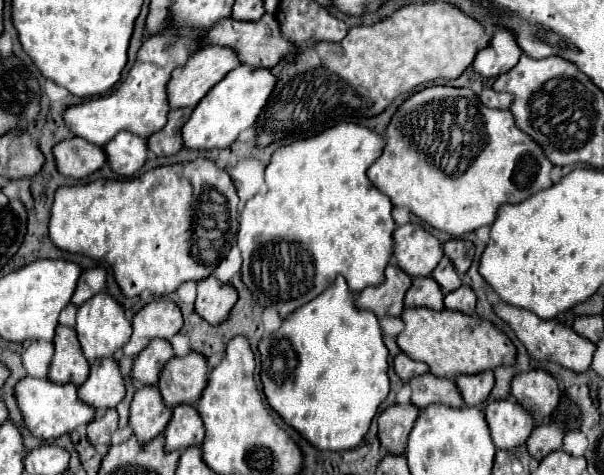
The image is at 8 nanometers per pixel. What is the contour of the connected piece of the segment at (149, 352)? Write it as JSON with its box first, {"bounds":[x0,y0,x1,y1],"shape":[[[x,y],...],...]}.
{"bounds":[132,340,174,386],"shape":[[[154,340],[150,342],[150,346],[146,346],[146,350],[142,350],[136,358],[134,358],[134,366],[132,366],[132,380],[144,386],[154,386],[158,382],[158,374],[162,370],[162,366],[174,356],[172,346],[166,340]]]}

